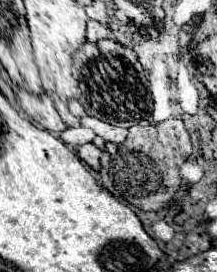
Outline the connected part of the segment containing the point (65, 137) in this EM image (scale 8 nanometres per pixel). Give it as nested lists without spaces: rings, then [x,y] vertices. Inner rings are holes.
[[[77,126],[77,128],[67,128],[67,130],[63,130],[59,138],[61,138],[65,144],[69,144],[69,146],[79,146],[79,144],[91,142],[91,140],[95,138],[95,132],[89,130],[89,128]]]

